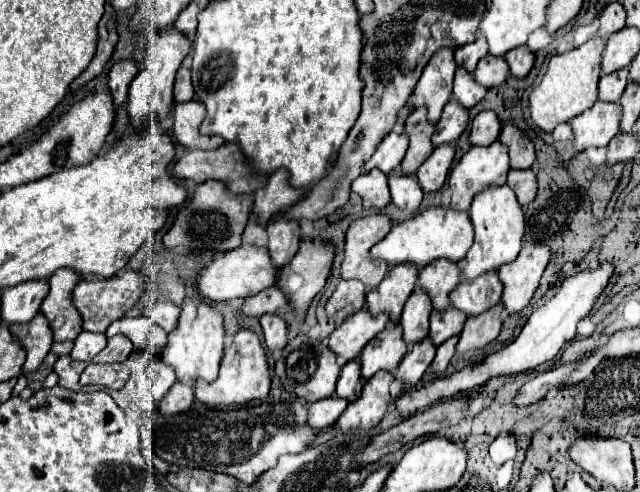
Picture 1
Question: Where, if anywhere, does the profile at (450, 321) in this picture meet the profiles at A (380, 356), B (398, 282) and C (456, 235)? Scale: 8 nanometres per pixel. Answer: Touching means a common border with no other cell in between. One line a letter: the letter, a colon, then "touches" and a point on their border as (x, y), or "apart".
A: apart
B: apart
C: apart

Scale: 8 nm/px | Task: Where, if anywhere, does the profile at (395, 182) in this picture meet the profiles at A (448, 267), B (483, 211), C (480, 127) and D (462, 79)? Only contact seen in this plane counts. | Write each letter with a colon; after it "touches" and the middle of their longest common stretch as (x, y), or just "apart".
A: apart
B: apart
C: apart
D: apart

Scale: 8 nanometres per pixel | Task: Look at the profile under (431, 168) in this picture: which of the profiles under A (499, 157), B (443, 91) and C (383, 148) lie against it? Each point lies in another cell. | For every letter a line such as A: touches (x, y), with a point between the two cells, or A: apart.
A: touches (449, 171)
B: apart
C: apart

